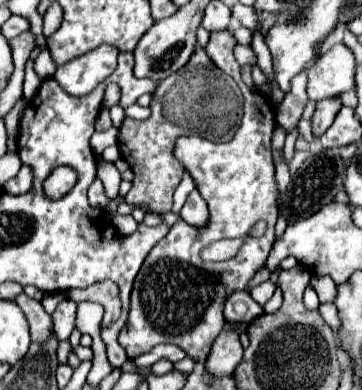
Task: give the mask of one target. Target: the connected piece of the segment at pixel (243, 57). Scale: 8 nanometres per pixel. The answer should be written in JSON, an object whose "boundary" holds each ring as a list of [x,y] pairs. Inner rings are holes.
{"boundary":[[[237,44],[234,49],[234,54],[238,63],[243,65],[251,65],[252,67],[257,64],[257,57],[249,46]]]}

